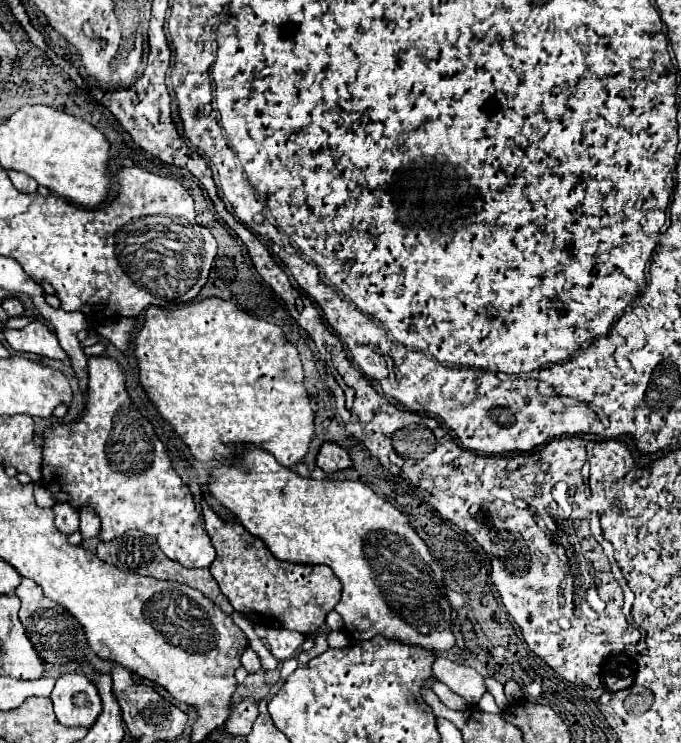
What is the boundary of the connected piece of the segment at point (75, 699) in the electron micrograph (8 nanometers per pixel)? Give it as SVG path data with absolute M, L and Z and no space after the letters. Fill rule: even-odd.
M80 673L60 675L50 699L56 719L66 727L90 727L102 711L96 685Z

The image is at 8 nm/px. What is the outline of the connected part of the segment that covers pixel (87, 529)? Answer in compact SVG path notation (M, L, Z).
M80 511L80 533L82 533L82 539L96 537L98 529L100 529L100 521L96 519L96 515L92 515L92 511Z

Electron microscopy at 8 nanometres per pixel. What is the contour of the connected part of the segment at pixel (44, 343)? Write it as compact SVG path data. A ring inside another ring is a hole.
M40 319L28 323L24 329L6 329L4 337L14 351L36 353L50 359L68 359L68 353L58 345L54 331Z

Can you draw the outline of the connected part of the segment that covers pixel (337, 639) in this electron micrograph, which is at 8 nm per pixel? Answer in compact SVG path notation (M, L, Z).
M330 631L328 633L328 645L330 647L346 647L350 643L352 643L352 639L342 631Z

